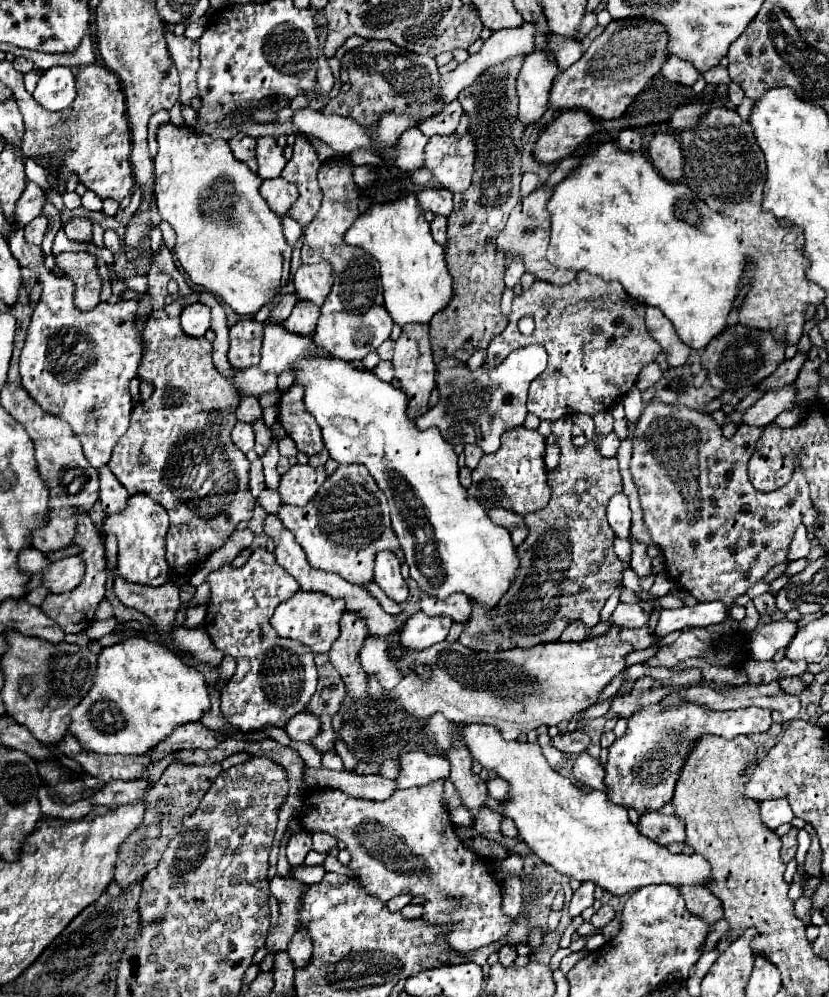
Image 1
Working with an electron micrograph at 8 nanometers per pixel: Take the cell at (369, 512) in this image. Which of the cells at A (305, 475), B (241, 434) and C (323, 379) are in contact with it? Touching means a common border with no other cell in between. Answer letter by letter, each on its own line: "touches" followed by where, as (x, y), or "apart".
A: touches (310, 498)
B: apart
C: touches (387, 503)

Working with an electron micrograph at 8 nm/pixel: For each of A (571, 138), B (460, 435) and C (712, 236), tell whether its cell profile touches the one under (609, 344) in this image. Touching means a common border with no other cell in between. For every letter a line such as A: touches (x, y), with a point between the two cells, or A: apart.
A: apart
B: touches (536, 376)
C: touches (616, 281)

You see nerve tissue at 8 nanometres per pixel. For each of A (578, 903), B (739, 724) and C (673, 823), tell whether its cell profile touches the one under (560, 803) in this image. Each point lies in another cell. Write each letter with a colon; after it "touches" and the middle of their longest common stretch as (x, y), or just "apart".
A: touches (591, 882)
B: touches (613, 801)
C: touches (651, 839)

